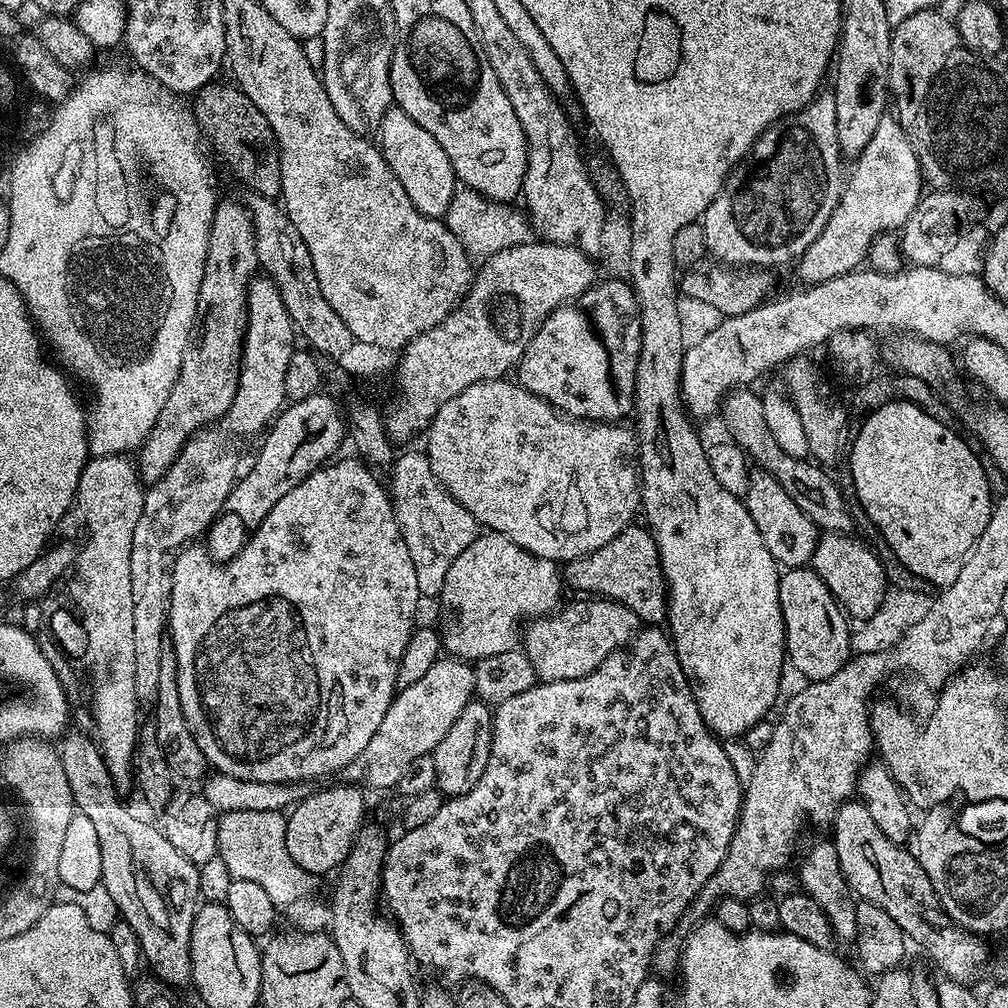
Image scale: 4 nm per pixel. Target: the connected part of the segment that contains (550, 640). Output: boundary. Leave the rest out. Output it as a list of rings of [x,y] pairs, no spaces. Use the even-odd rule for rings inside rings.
[[[576,598],[573,604],[567,604],[547,616],[536,617],[522,632],[522,651],[529,658],[537,681],[546,684],[590,674],[602,666],[610,654],[628,644],[642,627],[634,610],[622,606],[617,600]]]

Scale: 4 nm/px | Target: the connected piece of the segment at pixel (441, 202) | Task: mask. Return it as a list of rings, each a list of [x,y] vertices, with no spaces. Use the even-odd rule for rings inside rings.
[[[395,106],[388,109],[384,121],[378,129],[378,147],[386,158],[390,170],[394,170],[394,178],[402,182],[402,190],[410,197],[410,202],[424,216],[443,218],[454,197],[458,183],[454,174],[454,166],[450,166],[450,158],[446,158],[446,150],[438,146],[438,138],[430,134],[430,130],[422,130],[410,114],[406,114]]]

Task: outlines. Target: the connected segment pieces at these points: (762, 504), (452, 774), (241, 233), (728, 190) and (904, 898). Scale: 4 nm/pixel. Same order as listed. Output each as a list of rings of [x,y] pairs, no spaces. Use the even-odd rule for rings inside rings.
[[[763,470],[753,471],[751,478],[746,497],[748,513],[754,518],[754,526],[758,526],[758,534],[762,534],[762,542],[766,542],[766,550],[785,569],[811,565],[818,539],[816,523],[782,490],[778,478]]]
[[[473,698],[458,714],[458,720],[446,730],[442,742],[430,754],[434,758],[434,774],[436,787],[445,797],[461,796],[474,790],[474,782],[482,778],[482,770],[486,770],[486,762],[490,758],[490,742],[492,741],[493,709],[483,700]]]
[[[221,199],[219,203],[217,203],[214,214],[212,215],[210,238],[208,239],[208,249],[206,250],[206,266],[204,267],[202,278],[200,279],[200,293],[198,294],[198,306],[196,307],[198,313],[198,327],[191,337],[188,349],[184,351],[184,361],[180,367],[178,378],[170,390],[170,398],[166,398],[166,406],[162,406],[162,410],[158,414],[158,418],[150,430],[150,434],[145,438],[144,443],[141,444],[138,449],[138,455],[140,455],[140,460],[138,459],[138,471],[140,479],[145,485],[151,486],[157,484],[166,474],[166,470],[170,470],[172,463],[179,458],[181,450],[184,449],[184,445],[187,444],[197,432],[217,423],[220,417],[226,414],[226,410],[230,410],[230,406],[234,402],[234,394],[240,385],[240,362],[244,354],[244,329],[248,327],[248,286],[250,278],[255,277],[257,272],[258,254],[256,253],[256,235],[254,234],[254,226],[252,225],[252,216],[239,199]]]
[[[828,90],[783,120],[776,121],[752,145],[746,159],[728,173],[720,193],[705,210],[702,223],[708,252],[717,261],[733,266],[775,269],[775,264],[799,261],[800,255],[816,241],[840,205],[846,183],[845,157],[839,148],[835,122],[835,98]]]
[[[845,802],[839,805],[836,809],[835,828],[834,843],[838,862],[849,889],[863,903],[886,910],[886,914],[898,922],[905,937],[911,943],[913,940],[944,971],[941,973],[947,979],[975,985],[975,980],[983,974],[988,964],[985,937],[968,932],[944,913],[939,905],[938,894],[919,859],[913,853],[911,856],[907,847],[886,838],[886,834],[878,830],[878,822],[870,818],[870,810],[863,803]]]

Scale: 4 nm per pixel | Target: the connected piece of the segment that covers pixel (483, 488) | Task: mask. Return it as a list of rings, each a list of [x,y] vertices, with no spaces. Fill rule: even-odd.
[[[511,379],[483,380],[450,398],[428,425],[430,470],[480,526],[497,532],[538,558],[577,560],[606,546],[641,511],[638,445],[631,427],[569,418]]]

